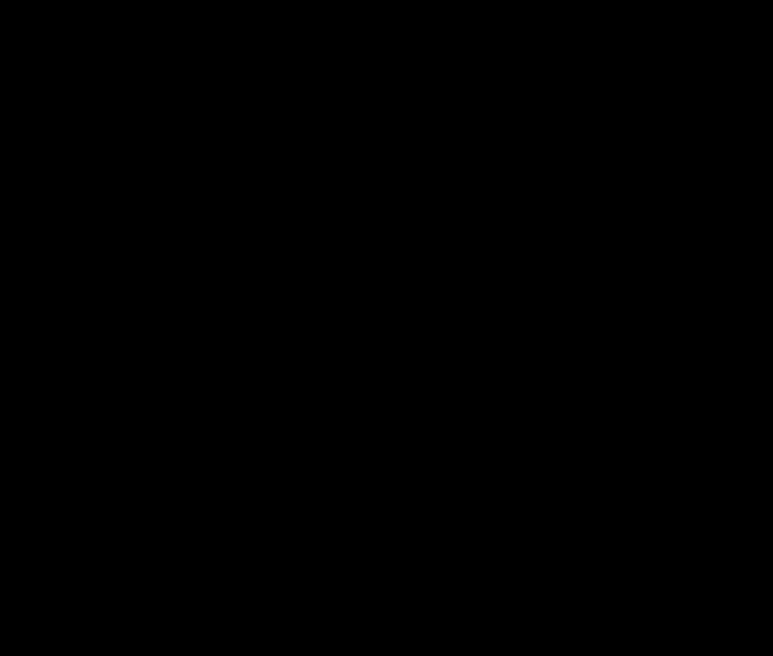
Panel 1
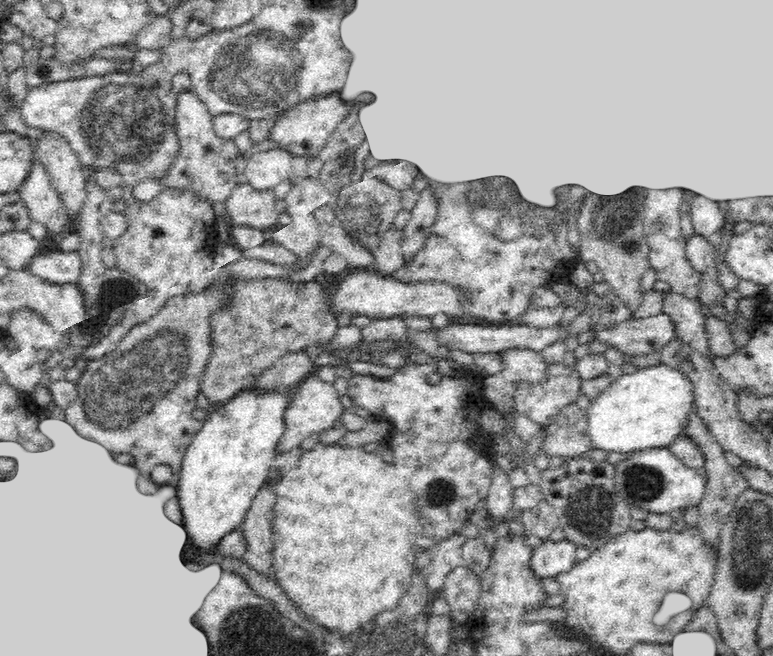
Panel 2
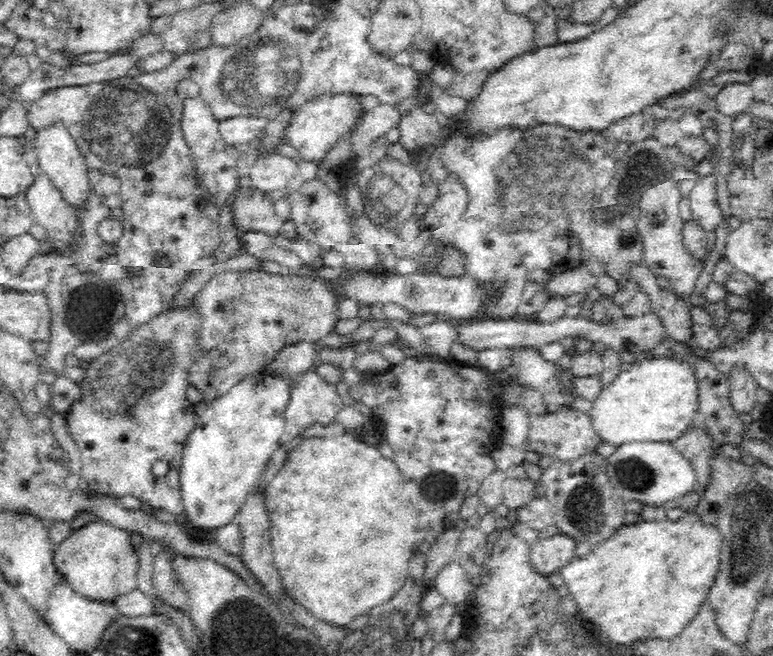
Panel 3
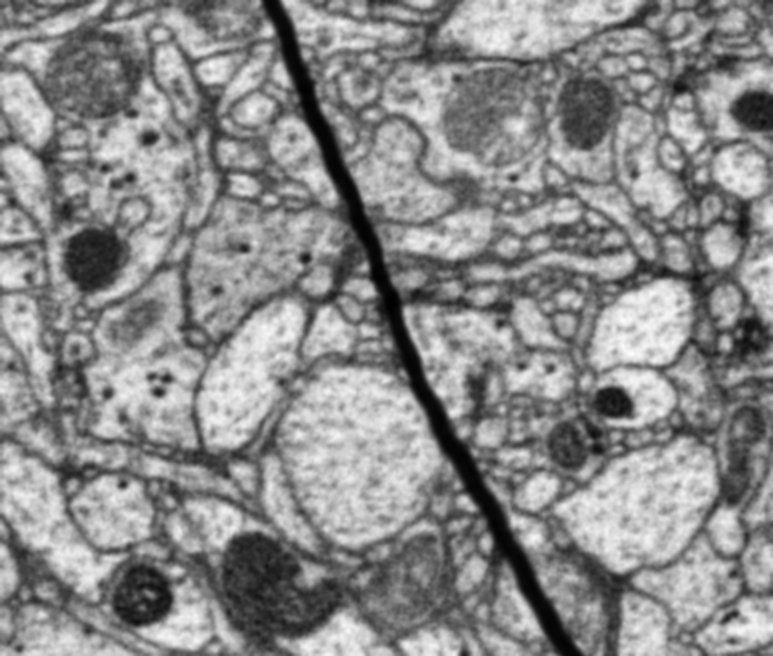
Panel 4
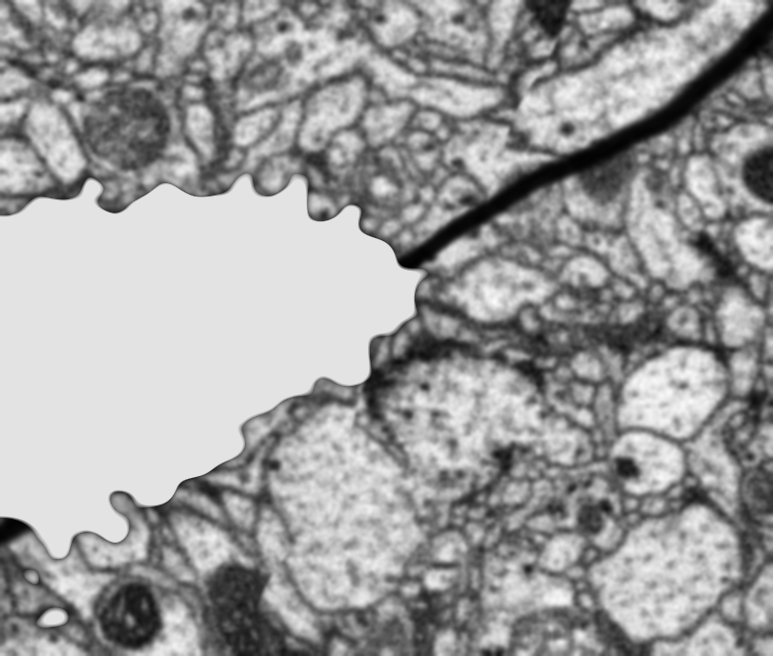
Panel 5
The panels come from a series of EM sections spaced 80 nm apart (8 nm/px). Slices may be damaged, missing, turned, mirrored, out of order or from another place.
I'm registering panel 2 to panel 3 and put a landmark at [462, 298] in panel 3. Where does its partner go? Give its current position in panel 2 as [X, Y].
[465, 302]

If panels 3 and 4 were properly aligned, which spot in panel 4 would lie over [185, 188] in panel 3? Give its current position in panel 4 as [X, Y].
[157, 134]

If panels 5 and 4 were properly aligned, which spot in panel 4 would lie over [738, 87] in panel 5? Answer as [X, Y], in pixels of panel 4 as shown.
[718, 26]

